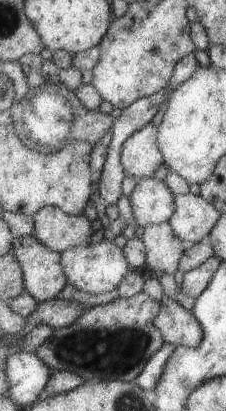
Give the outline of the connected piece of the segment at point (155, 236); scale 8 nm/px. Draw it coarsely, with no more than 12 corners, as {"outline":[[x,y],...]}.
{"outline":[[167,222],[144,227],[145,265],[173,275],[184,243]]}

